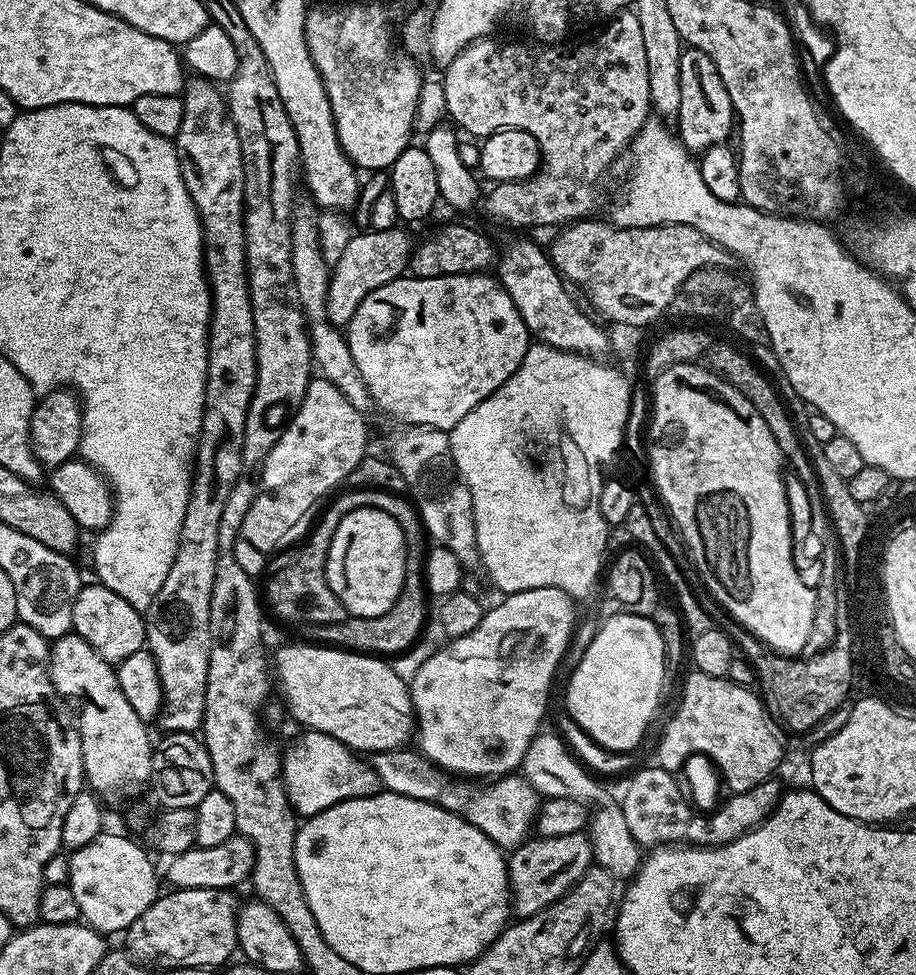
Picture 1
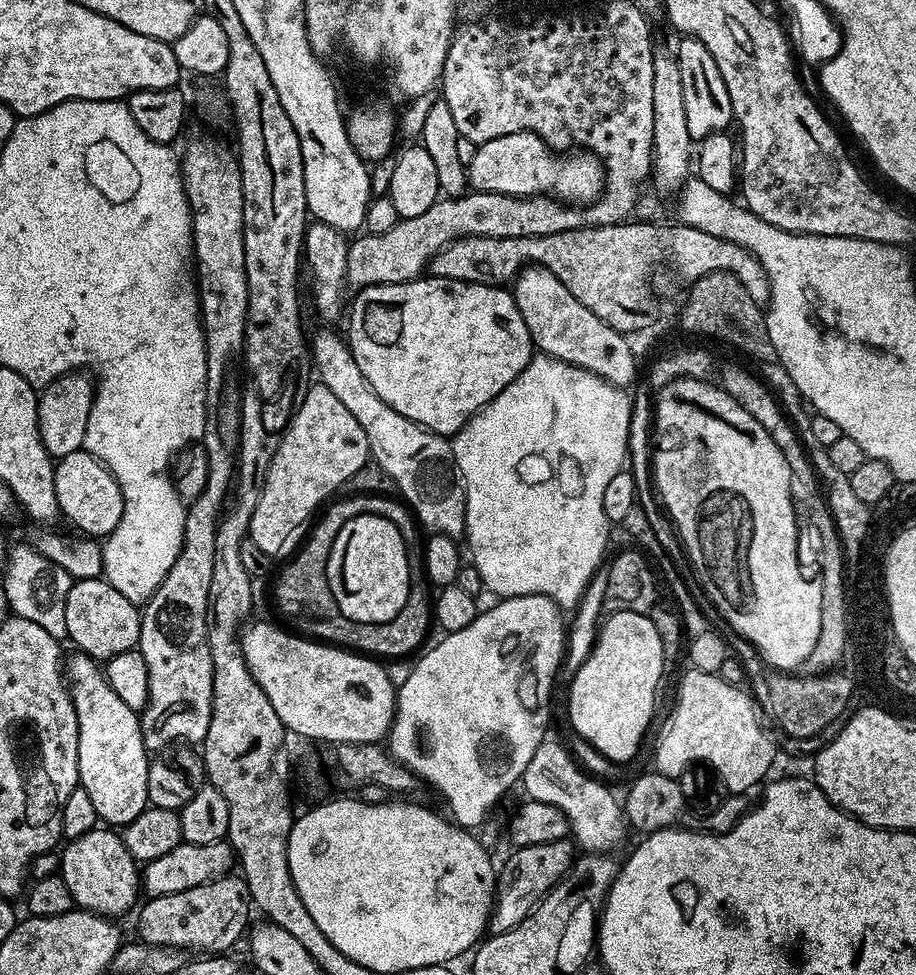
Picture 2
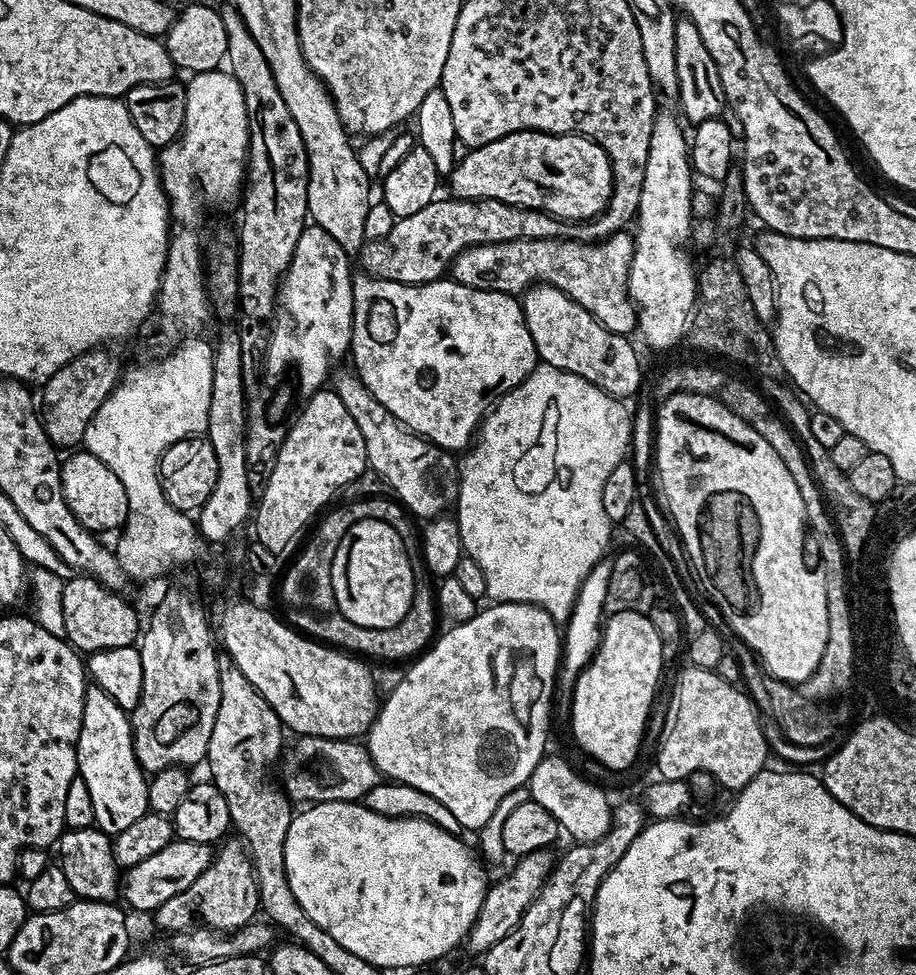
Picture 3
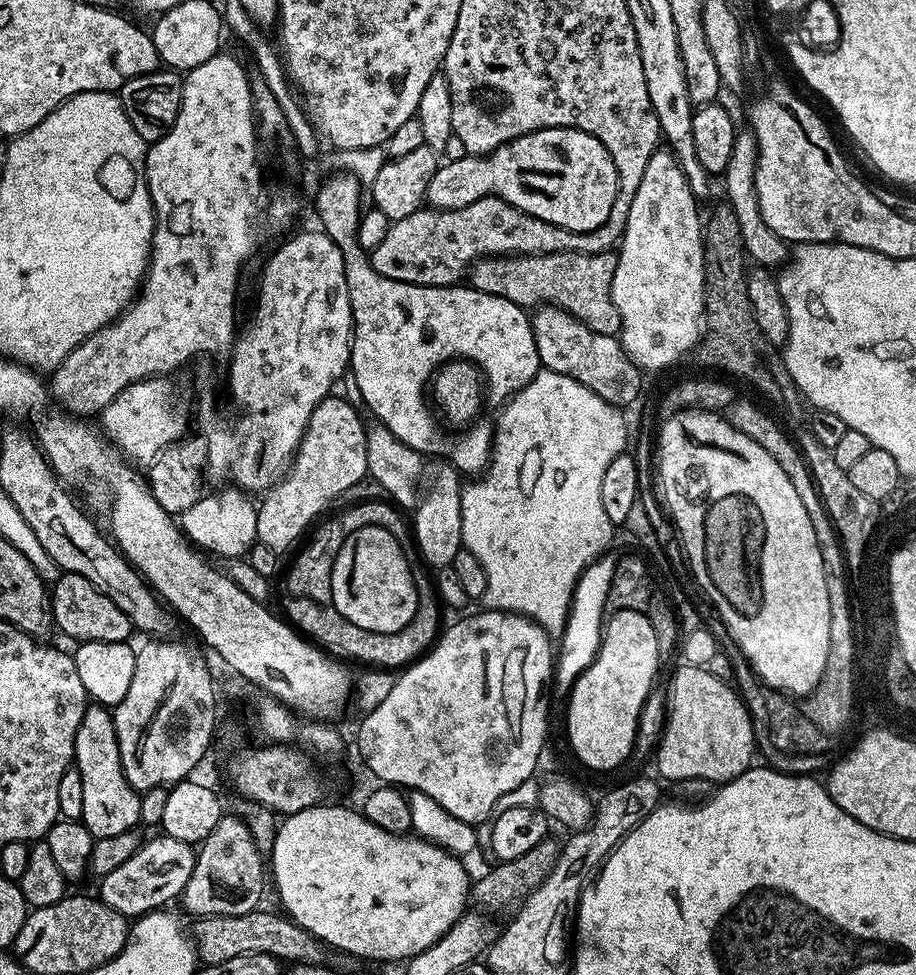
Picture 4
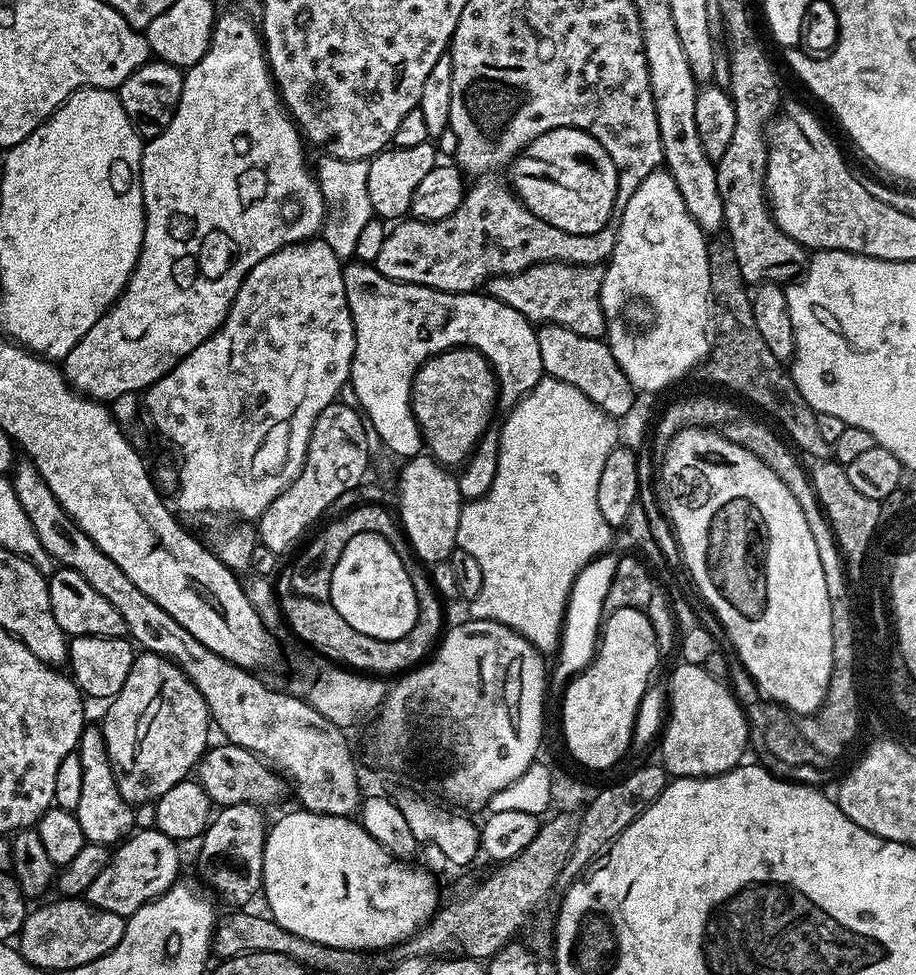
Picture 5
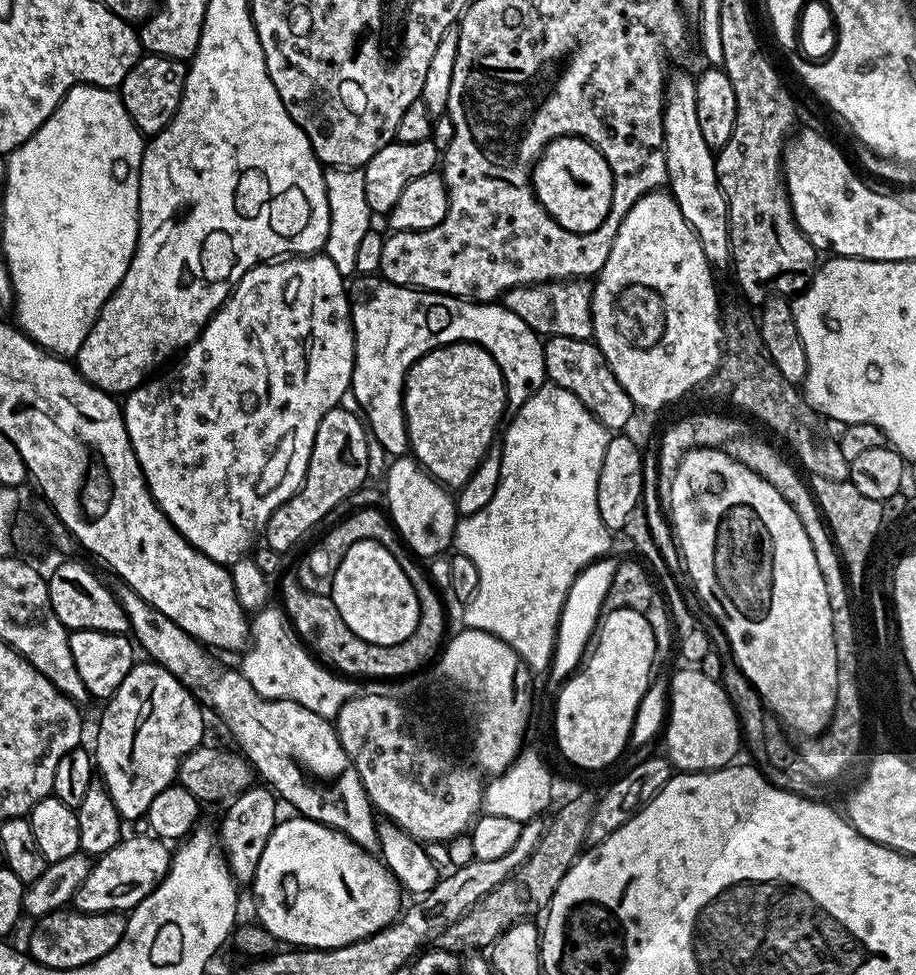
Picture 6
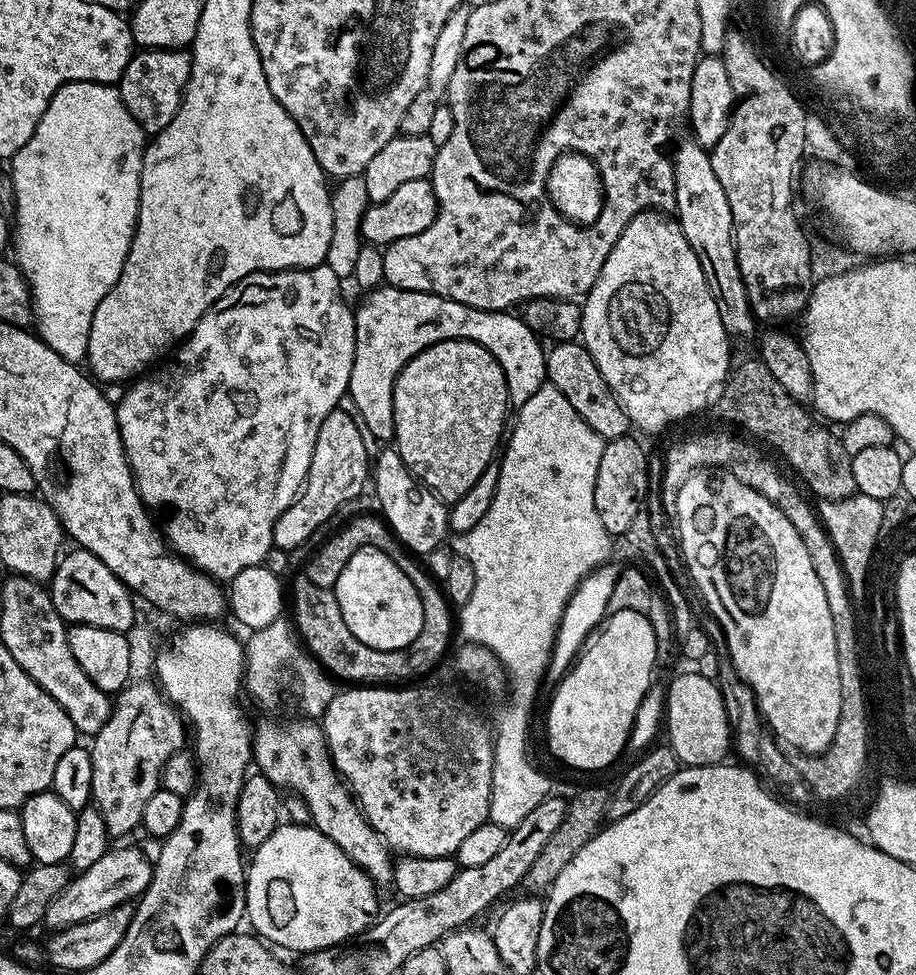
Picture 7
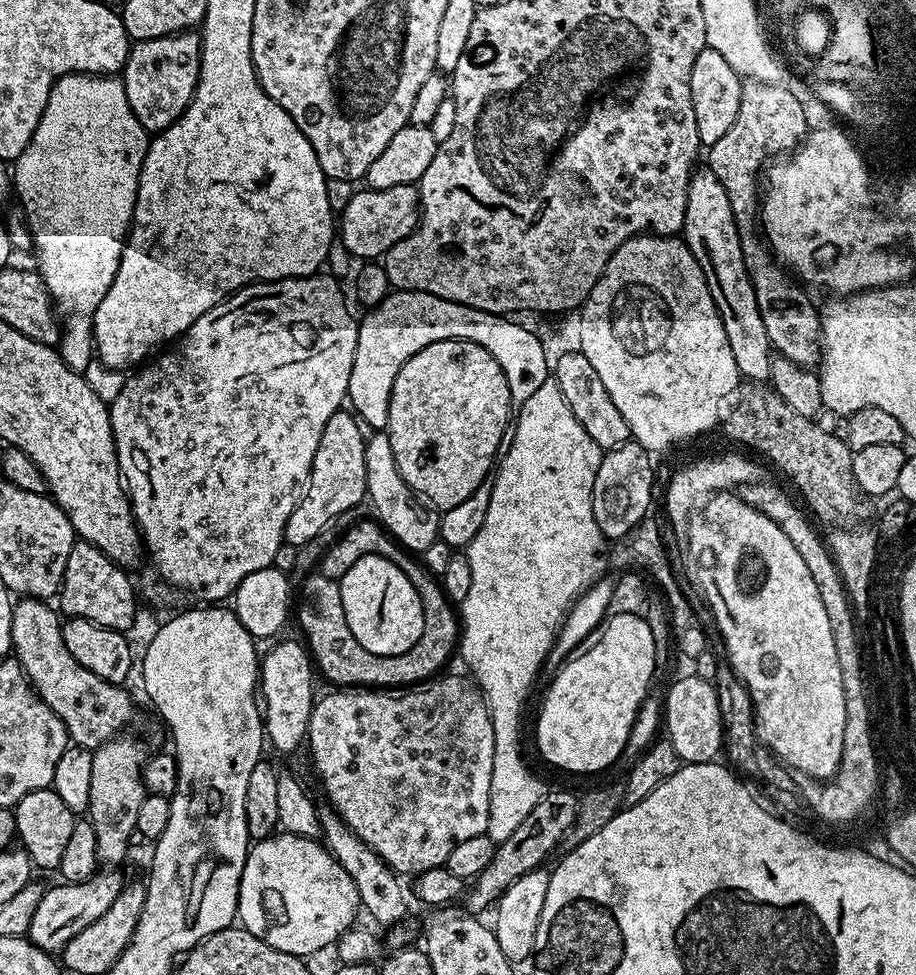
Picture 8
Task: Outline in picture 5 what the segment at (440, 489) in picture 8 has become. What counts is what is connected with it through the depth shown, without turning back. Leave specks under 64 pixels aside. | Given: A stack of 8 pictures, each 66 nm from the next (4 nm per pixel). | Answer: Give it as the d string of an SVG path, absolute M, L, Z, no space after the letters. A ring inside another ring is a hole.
M454 348L428 357L428 361L412 380L412 413L420 427L423 447L427 455L445 466L463 465L476 449L485 430L493 423L492 411L498 408L498 389L496 374L488 365L488 360L473 348Z

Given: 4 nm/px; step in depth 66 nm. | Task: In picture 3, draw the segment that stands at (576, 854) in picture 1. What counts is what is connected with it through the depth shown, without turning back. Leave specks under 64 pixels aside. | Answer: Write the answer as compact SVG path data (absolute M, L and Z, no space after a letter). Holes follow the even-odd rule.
M543 848L519 857L513 863L516 865L497 884L495 881L489 887L488 891L484 893L482 910L478 910L476 921L468 931L466 947L468 946L470 951L477 952L477 954L488 952L490 946L494 946L494 942L506 938L506 934L510 934L510 930L514 930L514 926L518 926L522 914L530 907L532 899L540 893L542 886L548 881L548 876L552 873L554 867L552 854L549 849Z

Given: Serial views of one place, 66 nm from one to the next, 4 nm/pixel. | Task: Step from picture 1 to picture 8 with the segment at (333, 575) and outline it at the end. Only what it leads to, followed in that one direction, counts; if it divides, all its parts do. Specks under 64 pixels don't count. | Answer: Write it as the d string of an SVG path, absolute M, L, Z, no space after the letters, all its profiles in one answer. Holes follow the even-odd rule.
M363 556L346 570L338 583L346 622L354 638L370 654L400 655L418 642L424 625L424 604L410 578L394 562L384 556Z

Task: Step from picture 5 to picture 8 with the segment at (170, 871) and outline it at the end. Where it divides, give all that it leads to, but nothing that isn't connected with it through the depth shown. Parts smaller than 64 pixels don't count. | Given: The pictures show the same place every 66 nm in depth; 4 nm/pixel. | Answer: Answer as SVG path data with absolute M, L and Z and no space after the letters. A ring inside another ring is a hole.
M97 870L90 879L77 884L56 882L53 888L49 887L45 891L42 902L38 902L38 910L34 910L34 918L30 918L28 939L44 952L63 953L66 942L70 942L74 934L86 930L90 922L98 922L98 918L102 918L102 914L114 906L114 898L118 898L125 883L126 877L120 870Z

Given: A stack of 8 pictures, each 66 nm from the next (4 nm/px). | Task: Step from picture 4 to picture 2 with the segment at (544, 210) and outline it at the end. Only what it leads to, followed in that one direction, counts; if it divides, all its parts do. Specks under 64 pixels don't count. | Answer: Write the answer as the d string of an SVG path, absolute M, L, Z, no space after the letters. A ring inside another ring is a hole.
M533 132L502 134L502 138L490 138L490 142L477 147L474 158L466 166L466 171L468 188L472 192L493 192L507 196L551 196L553 200L583 206L597 200L604 191L604 166L591 151L576 150L571 154L561 154Z

